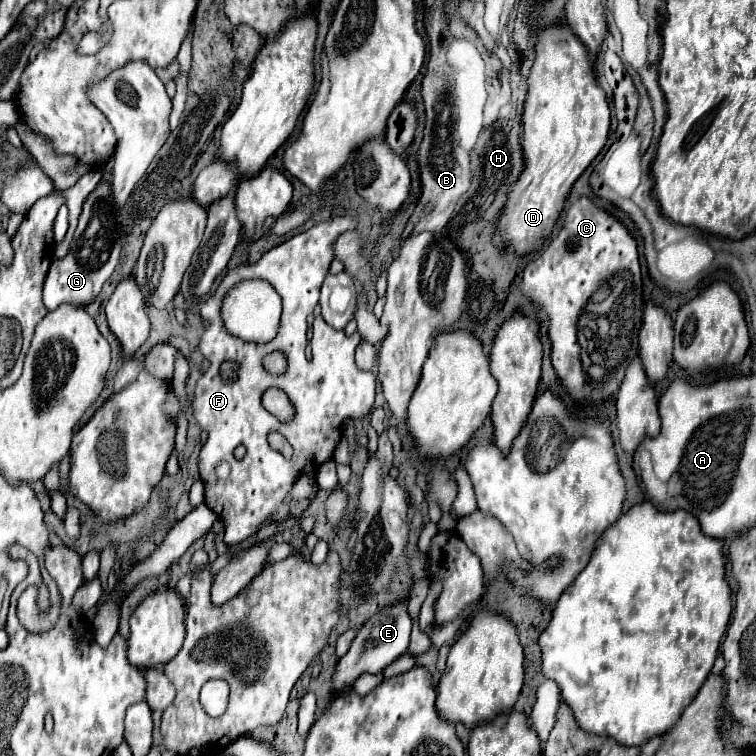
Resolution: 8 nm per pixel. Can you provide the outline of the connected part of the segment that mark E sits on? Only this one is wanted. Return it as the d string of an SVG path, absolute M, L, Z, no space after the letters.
M400 601L392 607L382 609L380 613L376 613L372 619L368 619L364 623L364 627L358 631L356 639L352 641L348 653L344 657L340 657L334 677L332 677L332 687L334 691L342 691L354 685L354 681L362 675L362 673L380 673L384 671L392 661L396 661L400 655L406 653L408 645L410 645L410 631L412 631L412 619L408 617L406 611L406 601Z

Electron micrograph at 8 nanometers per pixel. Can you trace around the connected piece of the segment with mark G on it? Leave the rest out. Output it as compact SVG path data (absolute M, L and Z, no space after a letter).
M102 177L98 187L88 195L84 203L70 255L66 255L64 259L56 259L48 271L44 283L44 305L52 311L60 303L78 303L78 305L90 303L100 293L100 287L118 265L120 247L122 247L120 237L122 237L120 213L112 197L110 183Z

